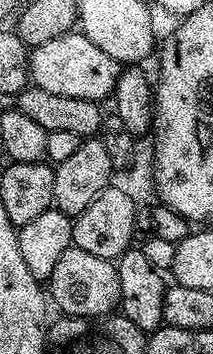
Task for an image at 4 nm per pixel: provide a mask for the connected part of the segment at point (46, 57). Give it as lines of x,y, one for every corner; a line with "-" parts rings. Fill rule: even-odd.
73,30
31,49
28,70
31,83
42,90
50,90
50,94
104,102
107,96
109,99
115,93
116,80
122,68
114,58
110,58
110,54
102,54
102,50
98,50
98,46
94,46
83,32

